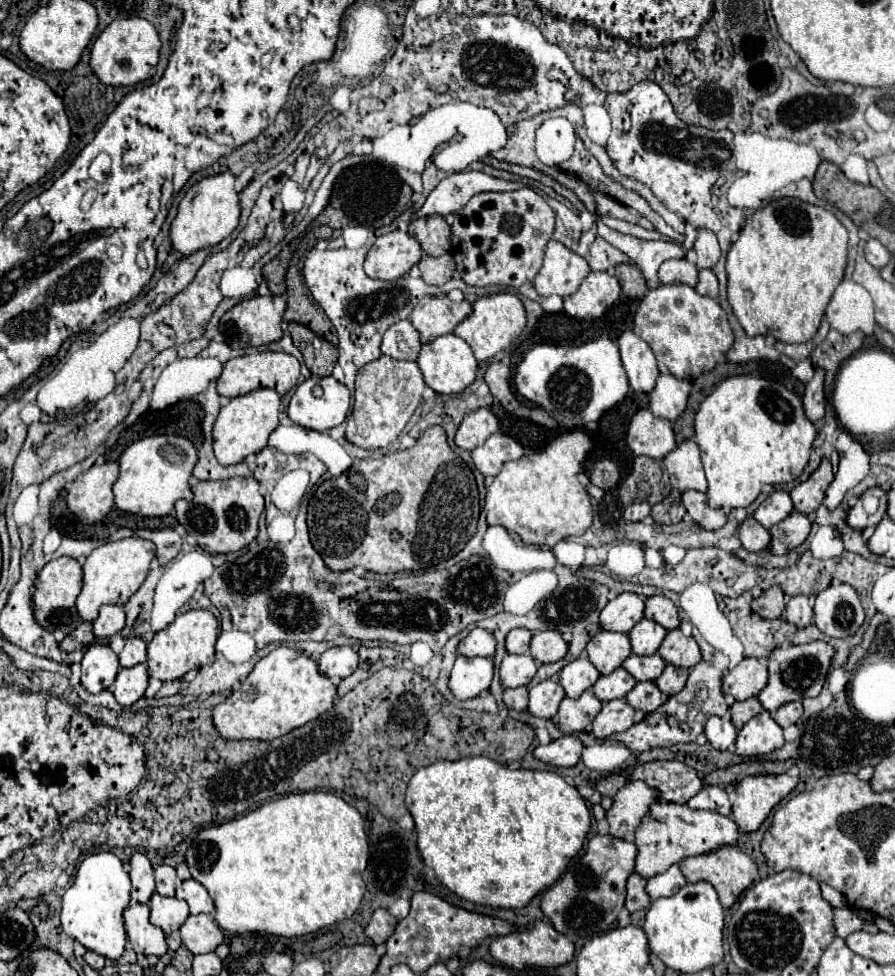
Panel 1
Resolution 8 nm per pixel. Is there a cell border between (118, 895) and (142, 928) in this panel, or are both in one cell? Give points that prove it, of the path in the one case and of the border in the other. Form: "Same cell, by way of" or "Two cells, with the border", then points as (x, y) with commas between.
Two cells, with the border (128, 947), (127, 935), (123, 920), (123, 912), (124, 909), (128, 907), (129, 902), (132, 901)

